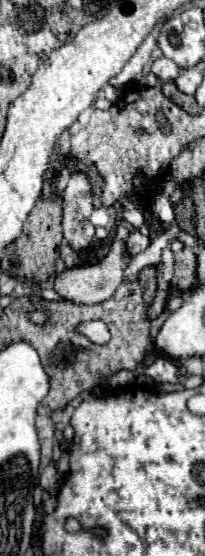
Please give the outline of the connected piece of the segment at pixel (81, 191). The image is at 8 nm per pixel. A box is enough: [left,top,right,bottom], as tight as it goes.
[62,174,94,248]

